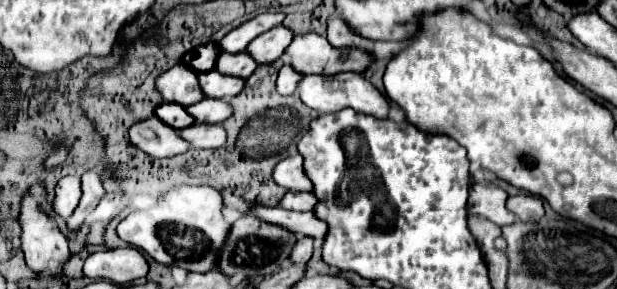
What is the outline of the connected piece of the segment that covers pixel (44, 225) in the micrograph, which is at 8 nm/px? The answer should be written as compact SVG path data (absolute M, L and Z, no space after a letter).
M43 183L31 185L27 189L27 193L23 195L21 201L21 211L19 211L19 225L21 225L21 251L25 255L25 261L29 265L29 269L33 269L35 273L45 273L49 269L49 261L55 259L59 263L59 271L63 267L63 263L69 259L69 247L67 247L67 237L59 231L57 223L53 219L49 219L47 213L41 211L41 205L45 203L47 191L43 187Z

